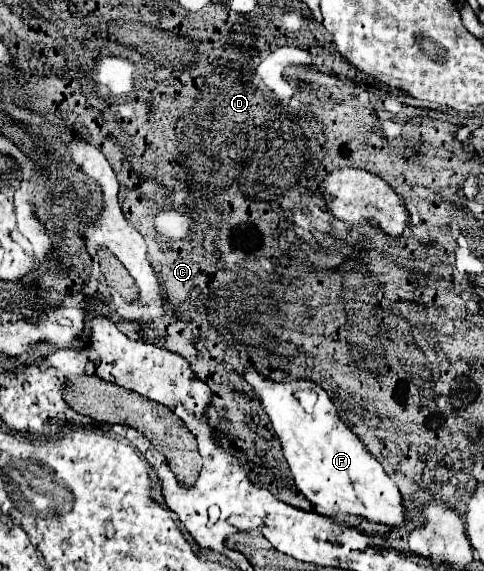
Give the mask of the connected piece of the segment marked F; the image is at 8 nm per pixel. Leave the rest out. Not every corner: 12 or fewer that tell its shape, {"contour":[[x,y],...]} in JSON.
{"contour":[[252,364],[294,484],[310,504],[388,528],[398,486],[310,380]]}

